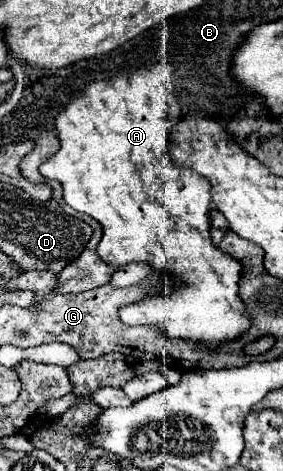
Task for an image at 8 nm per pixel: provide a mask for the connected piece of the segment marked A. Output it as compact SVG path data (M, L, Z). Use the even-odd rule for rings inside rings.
M160 61L148 67L108 75L108 79L104 73L84 75L84 89L62 105L54 119L60 149L40 165L40 173L44 179L54 179L62 185L66 193L64 199L72 209L94 217L102 225L104 235L98 245L98 255L104 261L116 267L146 261L152 271L170 273L170 279L178 283L178 289L170 295L148 297L120 309L120 319L126 325L158 325L166 337L184 337L214 349L218 343L236 339L240 333L248 331L250 319L238 297L240 261L220 251L210 241L210 185L200 173L178 167L170 157L170 133L182 117L172 73L172 63Z

